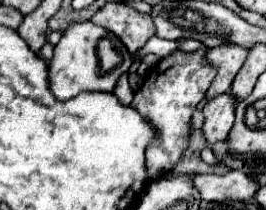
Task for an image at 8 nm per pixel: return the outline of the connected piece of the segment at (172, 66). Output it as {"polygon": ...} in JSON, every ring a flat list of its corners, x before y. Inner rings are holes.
{"polygon":[[206,49,198,53,176,51,170,57,158,61,158,65,146,73,142,87,134,95,134,101,130,103,156,129,154,139,146,147,146,161,148,161,146,171,152,177,168,173,180,161,182,153,188,147,190,117,196,105,204,99,206,89,214,79,214,69,210,69,208,65,202,65,204,57,206,57]]}

